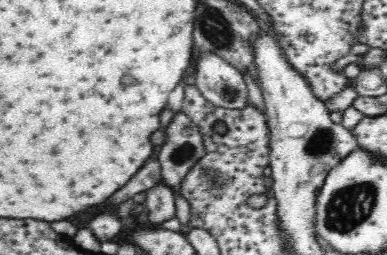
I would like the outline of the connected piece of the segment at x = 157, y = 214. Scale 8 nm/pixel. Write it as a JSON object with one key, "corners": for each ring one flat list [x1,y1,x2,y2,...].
{"corners":[[162,180,145,193,146,211,141,218,148,226,158,227,162,222,175,218,175,191,173,188]]}

